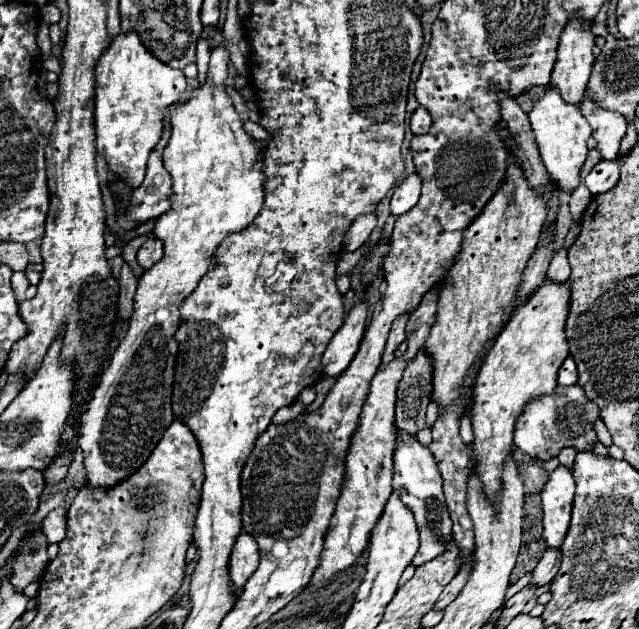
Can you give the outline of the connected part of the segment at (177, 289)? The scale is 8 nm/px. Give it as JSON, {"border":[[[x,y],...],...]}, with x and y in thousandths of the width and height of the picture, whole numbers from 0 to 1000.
{"border":[[[335,46],[322,132],[304,141],[300,157],[272,167],[269,176],[269,218],[263,234],[257,237],[257,266],[269,281],[269,304],[263,313],[269,329],[266,335],[250,342],[241,358],[241,377],[254,383],[257,409],[241,424],[225,431],[222,444],[216,447],[216,459],[210,469],[210,494],[200,510],[197,533],[191,536],[182,561],[175,564],[172,580],[163,587],[156,609],[147,618],[144,638],[138,641],[138,650],[125,669],[122,707],[131,720],[131,749],[138,774],[156,774],[160,781],[169,781],[169,774],[182,774],[182,768],[200,762],[200,755],[207,755],[207,749],[216,749],[225,733],[238,723],[244,704],[254,698],[257,685],[272,669],[269,606],[279,564],[279,545],[272,533],[285,514],[279,488],[310,456],[316,437],[326,434],[326,428],[338,424],[338,396],[351,383],[351,377],[360,370],[382,367],[382,361],[394,355],[394,348],[410,329],[410,250],[404,243],[401,224],[382,208],[379,192],[351,145],[354,126],[357,78],[351,72],[347,52]]]}

